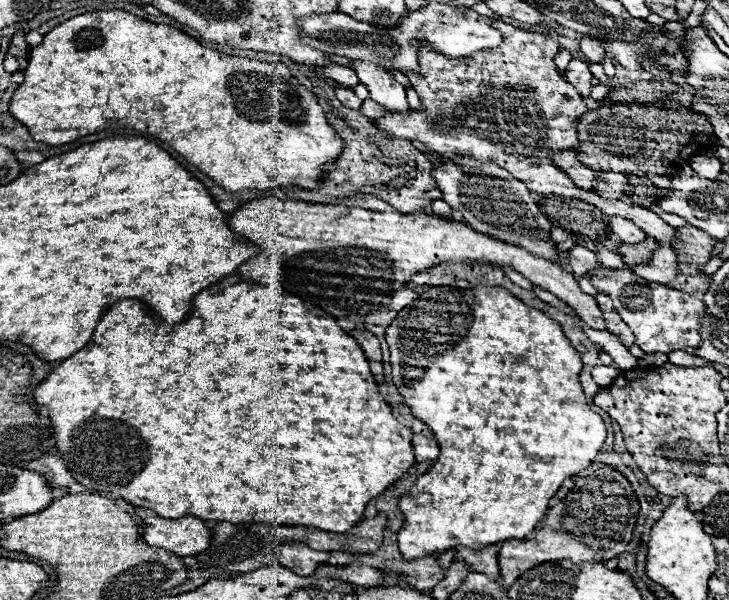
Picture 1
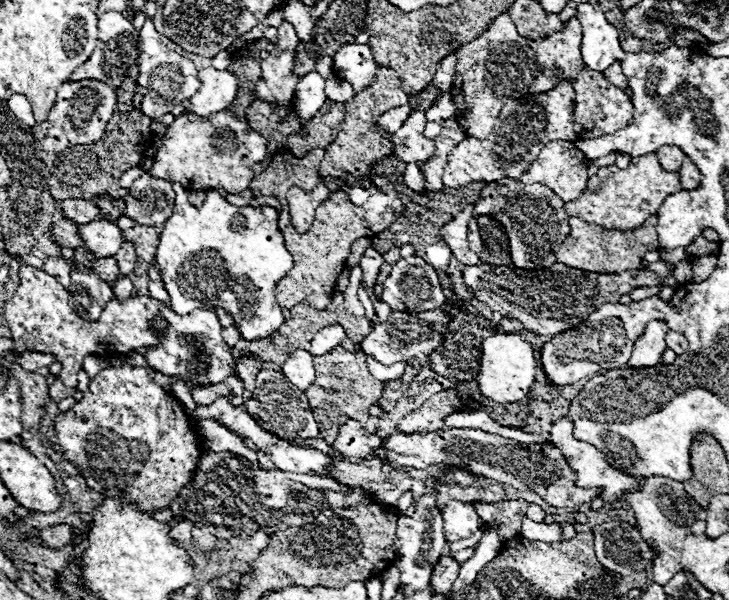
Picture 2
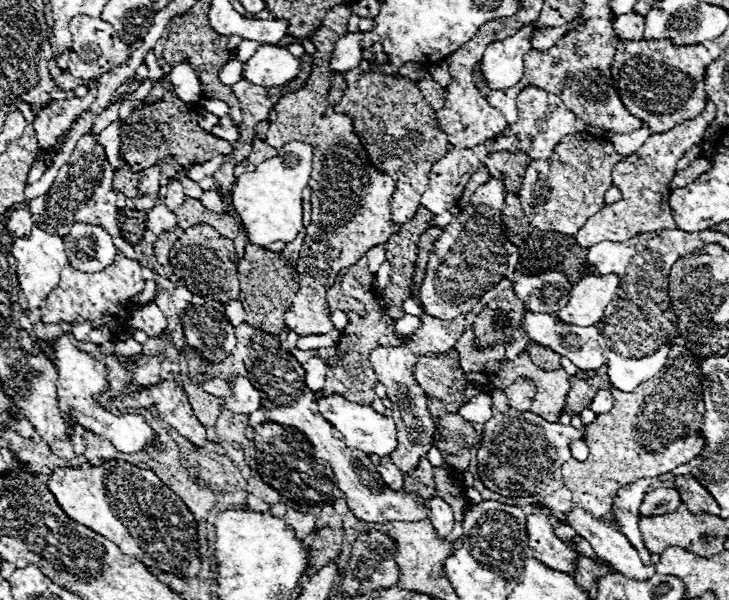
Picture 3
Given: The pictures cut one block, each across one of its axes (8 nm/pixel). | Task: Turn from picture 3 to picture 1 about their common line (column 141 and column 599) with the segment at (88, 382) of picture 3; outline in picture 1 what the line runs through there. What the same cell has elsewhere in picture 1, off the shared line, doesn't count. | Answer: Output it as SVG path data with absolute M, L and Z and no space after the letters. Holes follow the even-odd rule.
M432 286L424 294L420 294L410 306L402 308L394 322L386 330L386 342L390 346L390 364L392 364L392 380L398 392L404 396L404 402L410 406L412 414L418 416L422 422L430 426L438 444L440 444L440 458L432 464L432 468L422 474L408 496L400 498L400 510L404 512L406 524L398 532L398 546L406 560L418 560L426 554L444 552L454 546L488 546L508 538L524 540L530 536L542 516L548 510L550 498L558 492L562 482L580 470L588 468L594 462L594 456L600 452L606 440L606 426L604 420L592 412L584 398L584 390L580 386L580 370L582 360L580 354L572 348L566 340L560 324L546 316L544 312L526 306L520 298L510 294L506 288L500 286L470 286L470 288L454 288L454 286Z

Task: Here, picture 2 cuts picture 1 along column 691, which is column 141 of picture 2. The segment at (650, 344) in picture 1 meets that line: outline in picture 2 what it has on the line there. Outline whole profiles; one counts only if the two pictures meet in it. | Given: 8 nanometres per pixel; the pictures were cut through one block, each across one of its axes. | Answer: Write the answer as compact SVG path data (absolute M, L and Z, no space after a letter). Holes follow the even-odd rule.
M20 262L20 286L16 288L16 294L4 302L4 318L12 332L12 342L16 346L16 352L42 352L42 354L54 354L56 362L62 364L60 380L64 386L76 388L78 386L78 372L82 370L82 360L88 354L98 356L126 356L132 350L146 348L160 344L160 336L156 330L166 330L168 324L164 318L160 318L160 308L164 302L150 298L150 296L130 296L124 302L118 302L112 298L100 318L96 322L80 318L70 306L68 306L68 292L66 288L56 282L50 274L44 270L38 270L34 266L26 266Z

